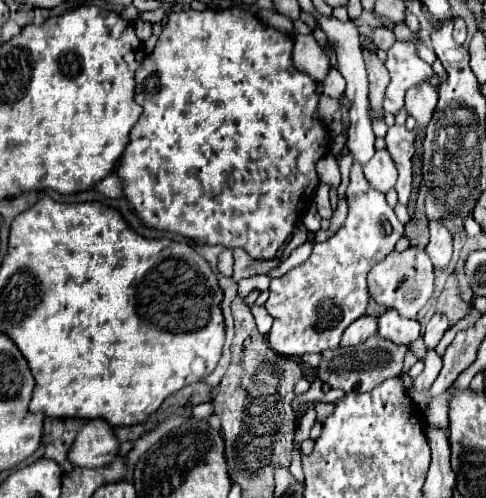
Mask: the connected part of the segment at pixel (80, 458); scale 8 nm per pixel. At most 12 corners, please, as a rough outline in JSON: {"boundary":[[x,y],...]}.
{"boundary":[[103,418],[85,422],[69,452],[75,466],[107,466],[119,440]]}

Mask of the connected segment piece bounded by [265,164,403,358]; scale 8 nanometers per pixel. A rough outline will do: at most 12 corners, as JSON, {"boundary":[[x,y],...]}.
{"boundary":[[353,164],[349,216],[271,280],[269,346],[339,346],[369,304],[367,274],[403,236]]}

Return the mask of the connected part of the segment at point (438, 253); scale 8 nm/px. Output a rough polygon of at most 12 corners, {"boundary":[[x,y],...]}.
{"boundary":[[429,222],[425,252],[435,268],[451,260],[453,238],[441,222]]}

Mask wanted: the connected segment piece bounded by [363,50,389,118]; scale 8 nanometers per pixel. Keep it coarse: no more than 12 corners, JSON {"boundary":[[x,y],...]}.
{"boundary":[[365,50],[369,102],[375,118],[383,118],[389,72],[377,54]]}

